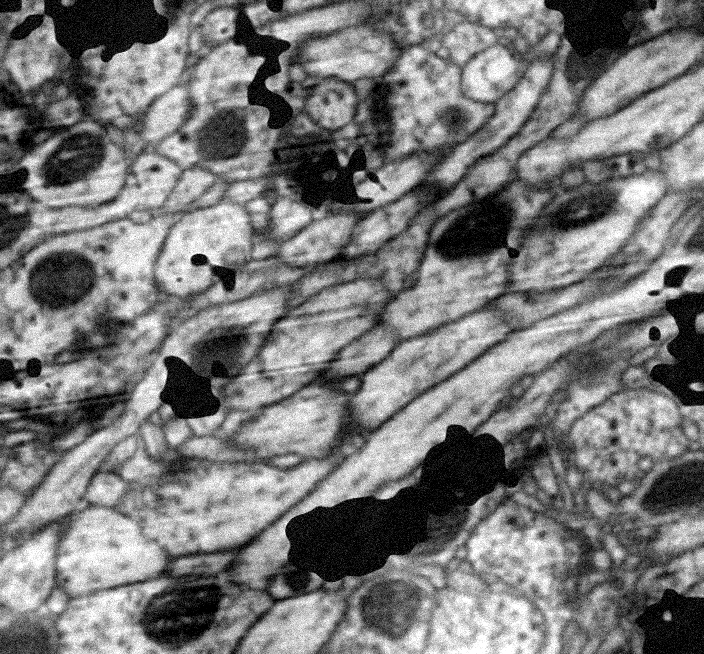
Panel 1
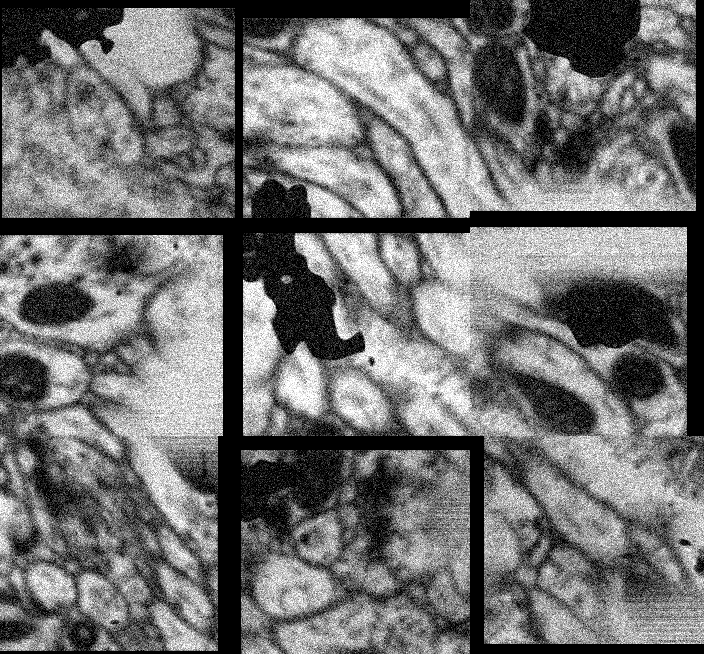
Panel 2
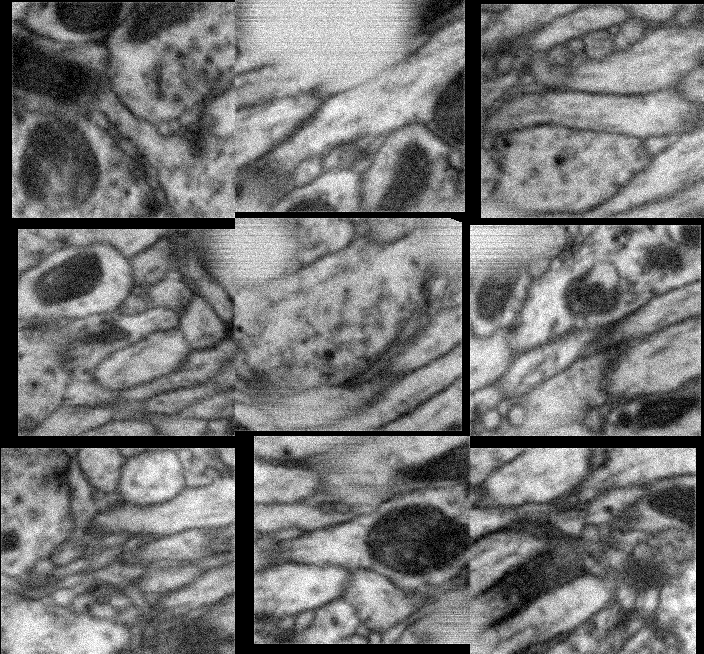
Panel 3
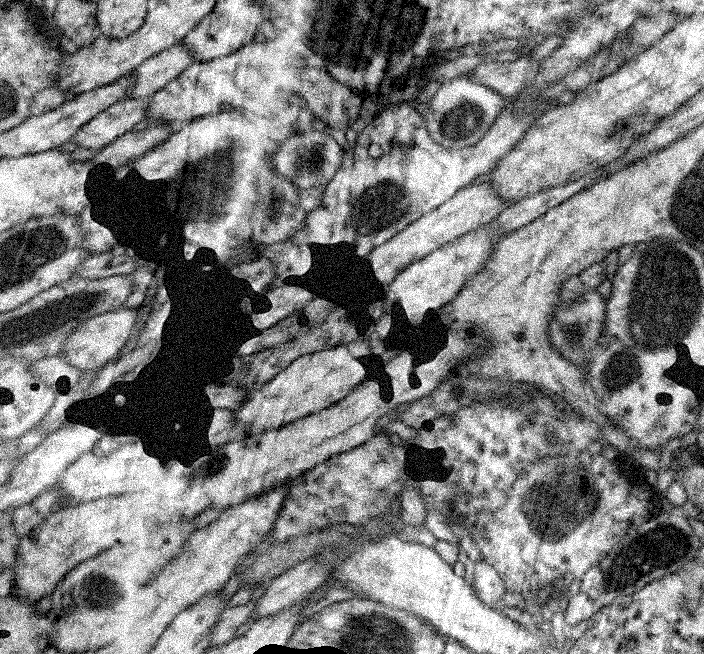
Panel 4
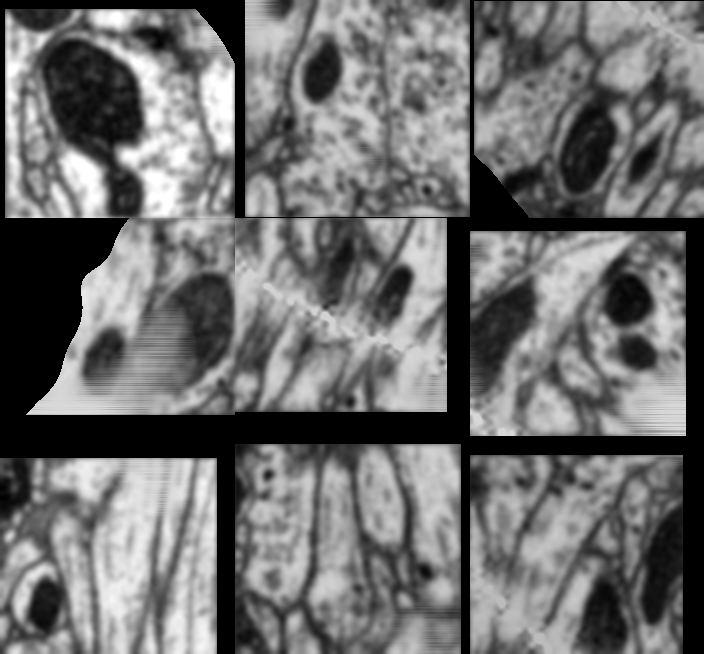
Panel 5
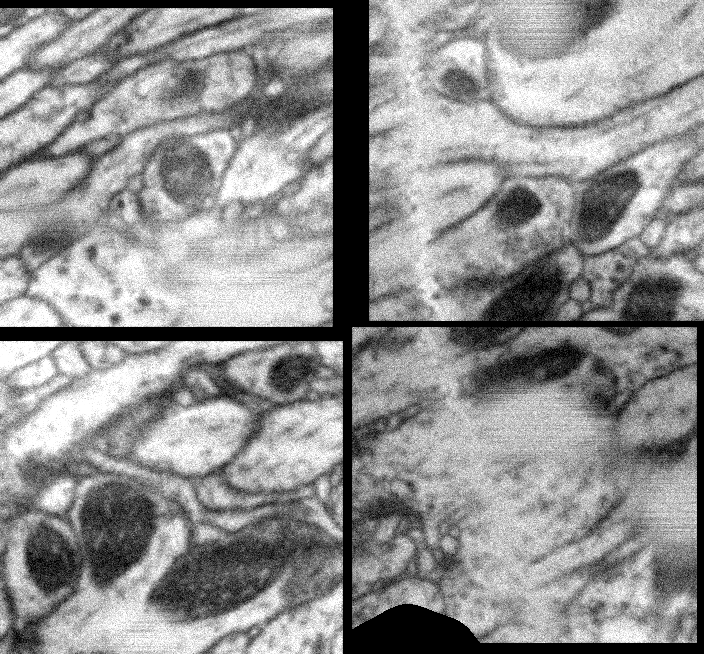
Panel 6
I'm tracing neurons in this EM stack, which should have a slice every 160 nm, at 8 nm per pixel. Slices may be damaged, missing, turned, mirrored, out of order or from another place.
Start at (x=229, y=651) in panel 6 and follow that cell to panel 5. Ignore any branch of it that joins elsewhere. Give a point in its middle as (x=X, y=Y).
(x=552, y=416)

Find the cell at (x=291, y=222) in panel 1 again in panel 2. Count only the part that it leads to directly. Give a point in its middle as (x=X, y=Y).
(x=298, y=377)

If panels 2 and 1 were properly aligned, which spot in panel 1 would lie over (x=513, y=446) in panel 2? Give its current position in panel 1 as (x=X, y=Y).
(x=489, y=158)

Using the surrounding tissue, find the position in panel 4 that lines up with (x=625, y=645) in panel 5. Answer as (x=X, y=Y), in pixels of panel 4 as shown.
(x=195, y=220)

